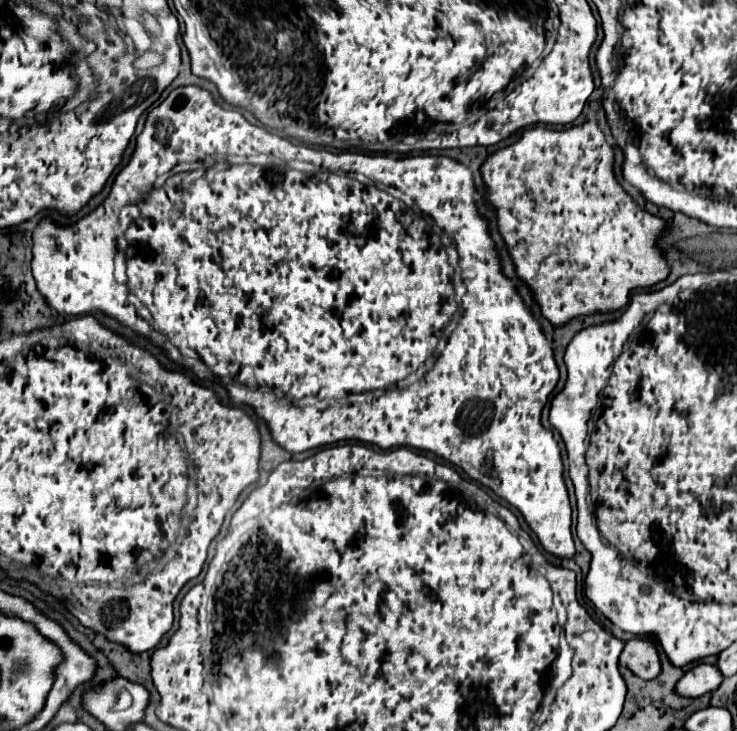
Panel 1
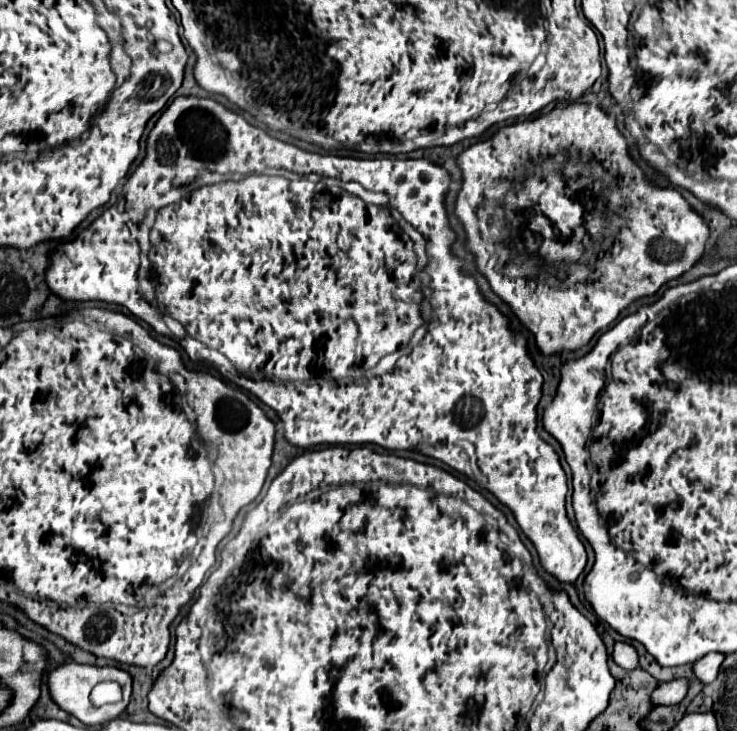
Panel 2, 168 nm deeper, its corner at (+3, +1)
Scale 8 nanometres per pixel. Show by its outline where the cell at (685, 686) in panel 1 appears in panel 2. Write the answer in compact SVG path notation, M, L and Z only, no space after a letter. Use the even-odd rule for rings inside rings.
M675 679L669 683L657 685L653 691L653 705L677 705L687 693L687 681L685 679Z

